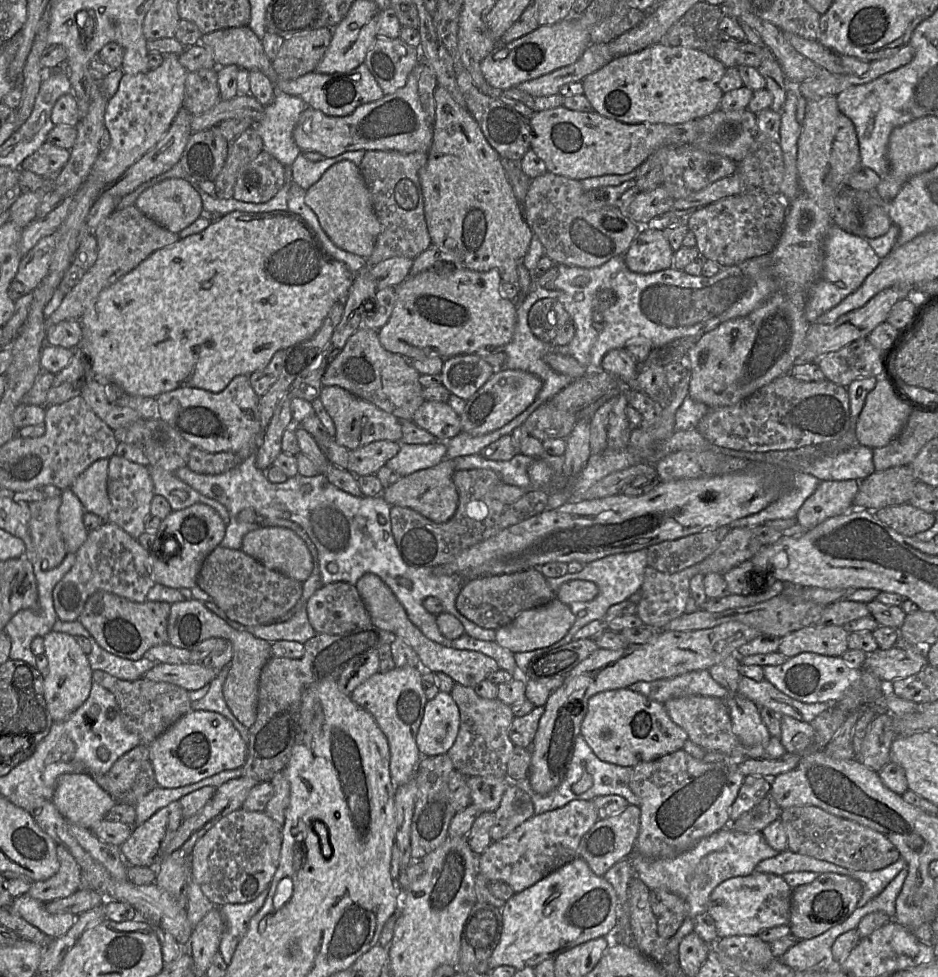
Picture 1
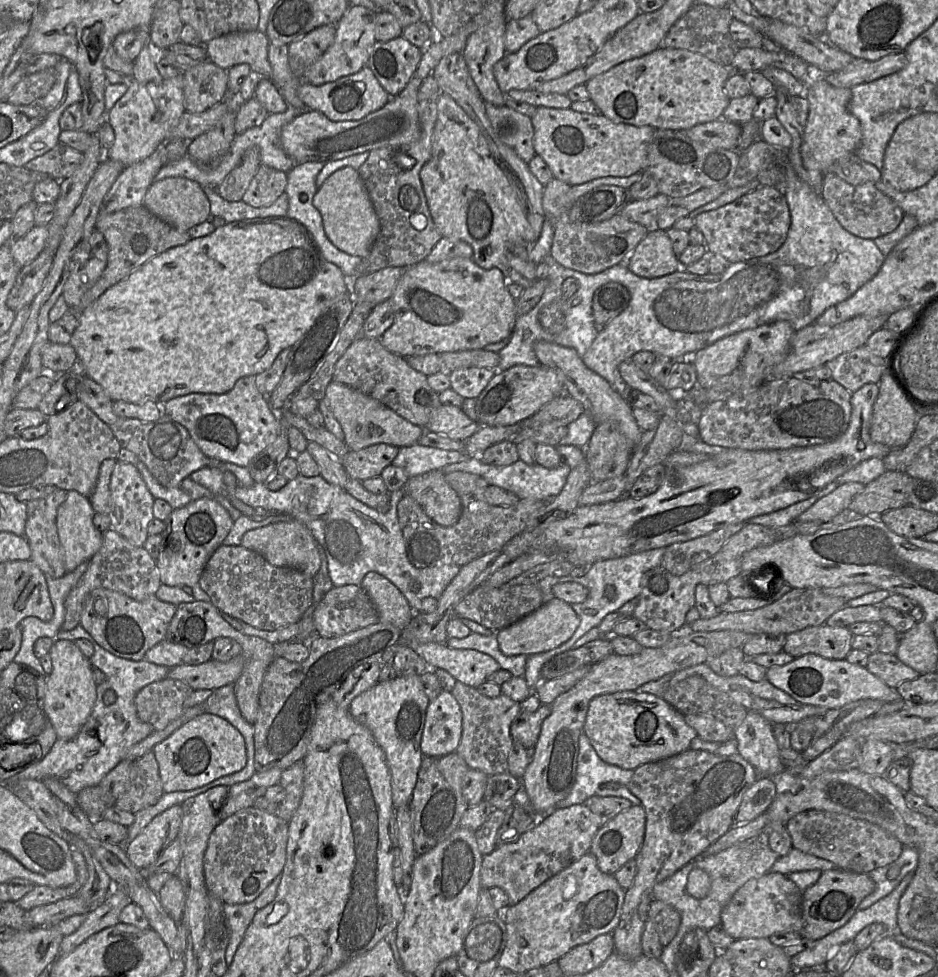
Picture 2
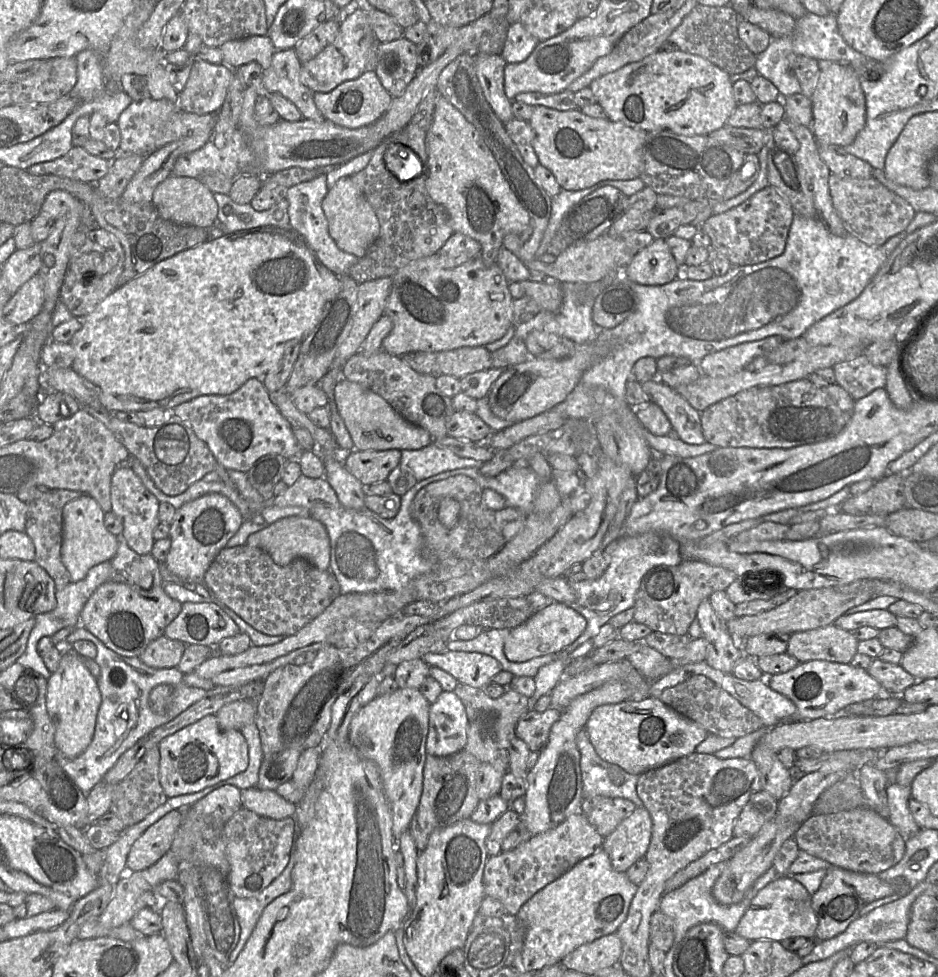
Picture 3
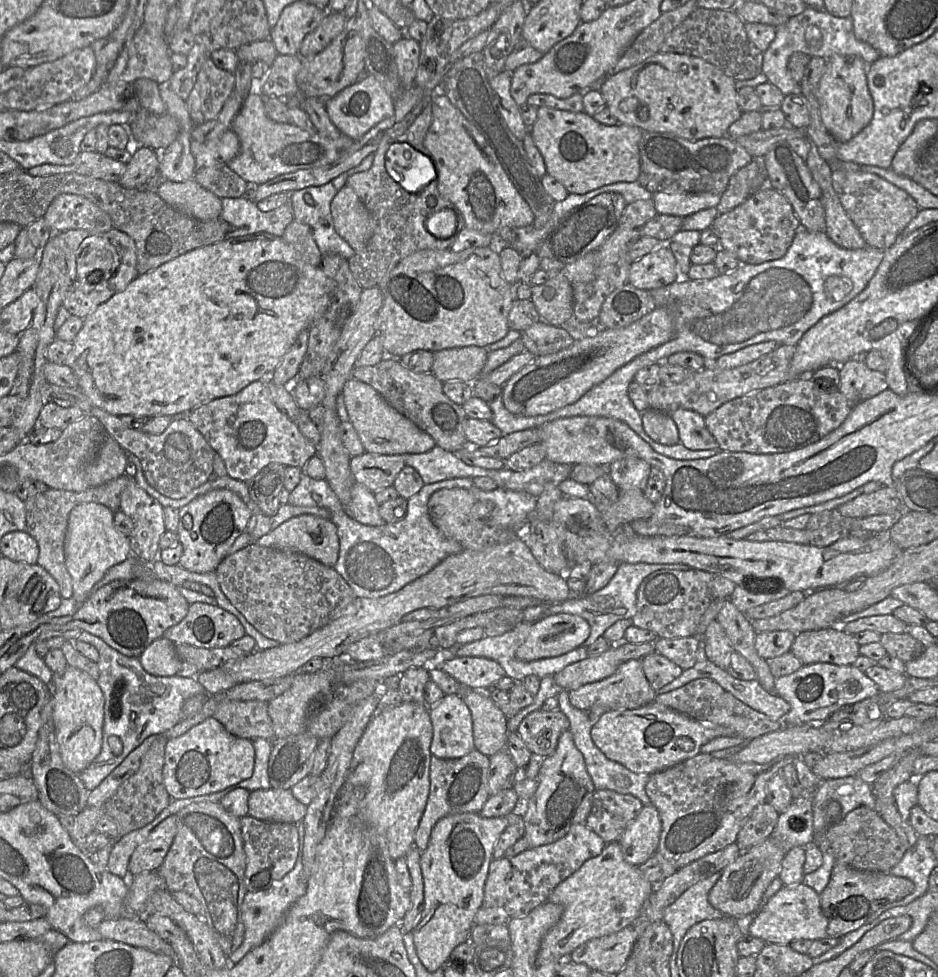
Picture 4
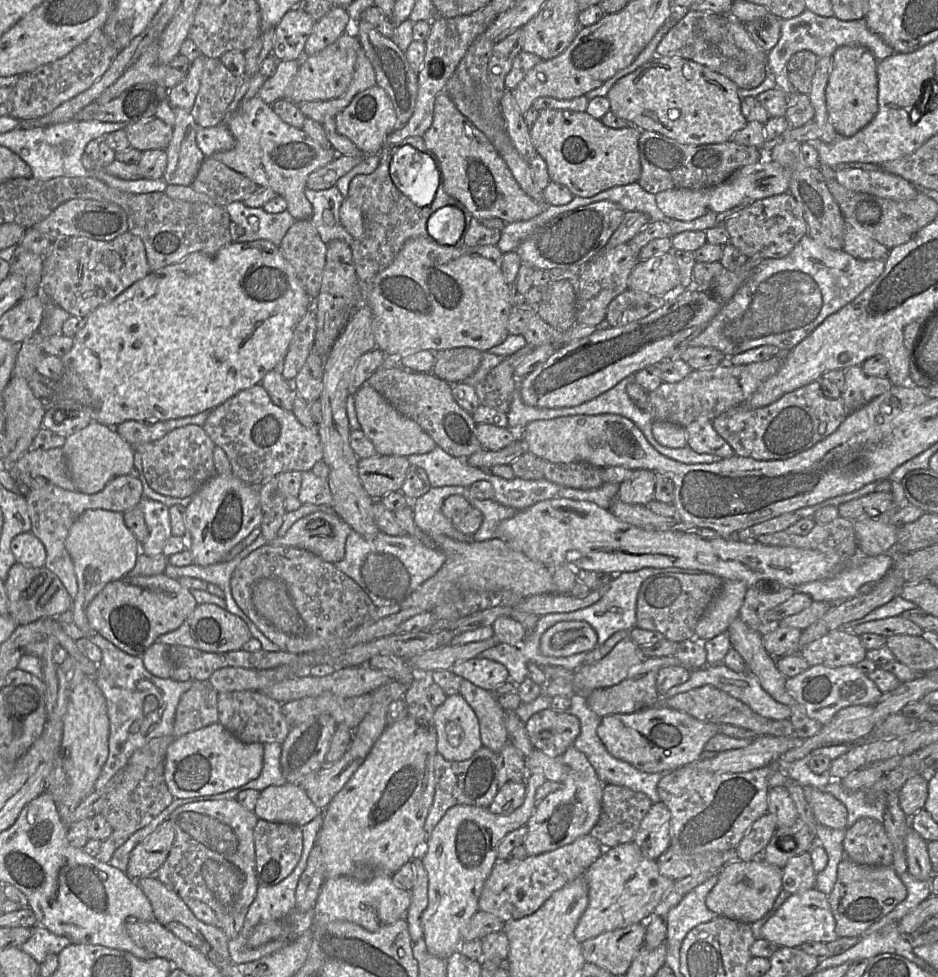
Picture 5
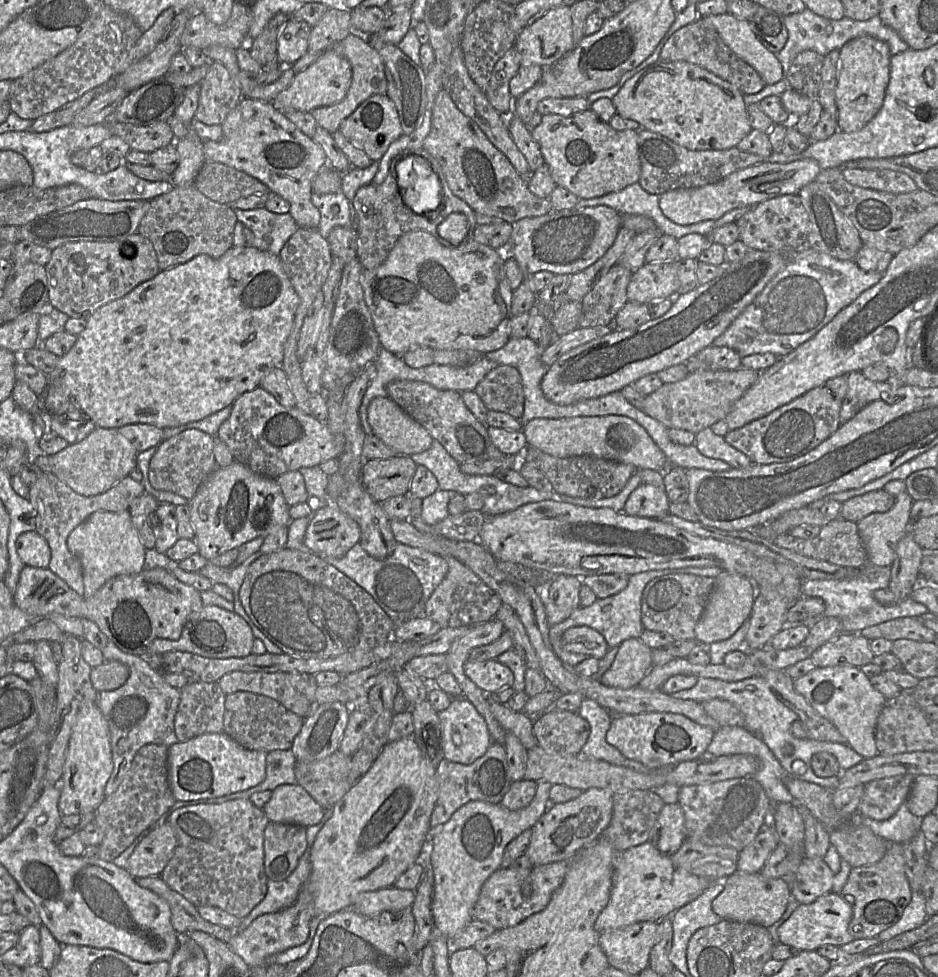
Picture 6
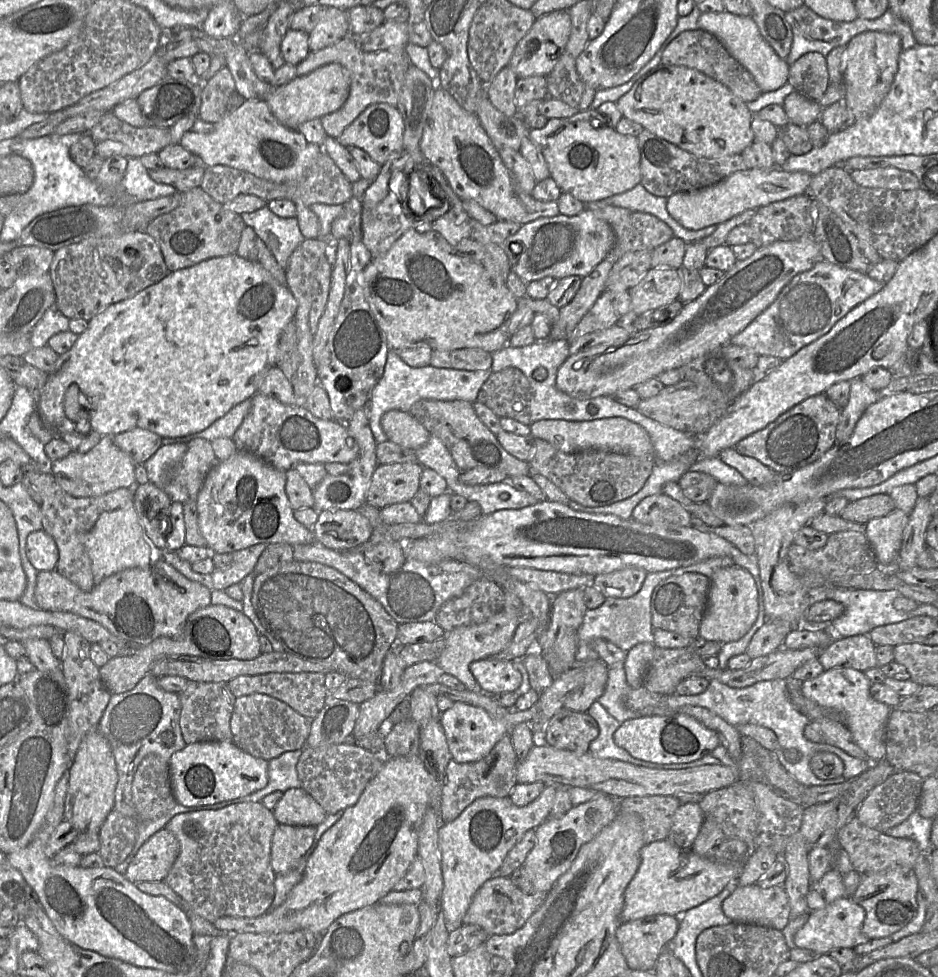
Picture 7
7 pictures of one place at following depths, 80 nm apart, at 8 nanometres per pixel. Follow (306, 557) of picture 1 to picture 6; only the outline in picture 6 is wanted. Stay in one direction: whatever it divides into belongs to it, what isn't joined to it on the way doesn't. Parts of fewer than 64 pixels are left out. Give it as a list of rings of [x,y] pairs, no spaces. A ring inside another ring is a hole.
[[[323,503],[310,518],[304,543],[321,558],[340,558],[360,542],[360,538],[360,527],[355,520],[333,503]]]

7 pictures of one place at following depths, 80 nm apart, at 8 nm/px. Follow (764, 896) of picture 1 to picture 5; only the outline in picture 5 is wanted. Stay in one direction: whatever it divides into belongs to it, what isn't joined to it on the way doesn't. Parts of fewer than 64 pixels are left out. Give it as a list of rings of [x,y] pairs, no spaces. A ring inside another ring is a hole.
[[[810,889],[789,895],[762,925],[760,936],[779,947],[798,948],[806,942],[832,942],[839,938],[835,931],[835,919],[828,895],[817,889]]]

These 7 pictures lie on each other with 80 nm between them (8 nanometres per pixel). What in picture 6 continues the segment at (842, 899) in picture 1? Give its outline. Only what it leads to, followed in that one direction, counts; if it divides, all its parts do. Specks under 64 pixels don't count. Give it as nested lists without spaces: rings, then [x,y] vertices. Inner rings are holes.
[[[892,843],[884,857],[875,864],[851,867],[840,895],[852,906],[853,914],[848,931],[856,939],[874,938],[896,924],[911,900],[902,845]]]

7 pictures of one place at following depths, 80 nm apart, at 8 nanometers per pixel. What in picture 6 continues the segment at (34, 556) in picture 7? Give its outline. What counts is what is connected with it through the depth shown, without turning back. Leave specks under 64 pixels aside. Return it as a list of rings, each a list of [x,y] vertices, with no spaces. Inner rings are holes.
[[[36,531],[20,534],[16,539],[16,551],[25,565],[48,568],[51,550],[45,538]]]

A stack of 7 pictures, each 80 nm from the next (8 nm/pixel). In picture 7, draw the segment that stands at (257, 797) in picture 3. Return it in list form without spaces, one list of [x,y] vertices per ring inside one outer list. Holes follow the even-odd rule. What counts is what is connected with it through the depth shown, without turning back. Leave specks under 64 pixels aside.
[[[302,787],[283,792],[272,812],[278,824],[295,826],[316,827],[328,815]]]

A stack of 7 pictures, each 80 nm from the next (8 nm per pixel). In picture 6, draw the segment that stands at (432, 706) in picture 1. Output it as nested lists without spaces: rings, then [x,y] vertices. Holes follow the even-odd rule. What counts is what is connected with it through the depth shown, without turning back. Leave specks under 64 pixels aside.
[[[452,697],[451,703],[448,708],[438,712],[438,718],[440,721],[444,759],[448,761],[464,765],[471,764],[475,760],[483,756],[489,746],[492,744],[492,740],[484,718],[476,710],[473,704],[463,697]]]

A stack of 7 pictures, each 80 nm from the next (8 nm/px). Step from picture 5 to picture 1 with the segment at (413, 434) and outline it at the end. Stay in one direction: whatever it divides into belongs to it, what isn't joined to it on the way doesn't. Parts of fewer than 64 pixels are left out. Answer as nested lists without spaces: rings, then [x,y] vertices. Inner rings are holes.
[[[323,386],[319,397],[336,428],[334,439],[349,451],[379,440],[400,442],[401,420],[339,386]]]

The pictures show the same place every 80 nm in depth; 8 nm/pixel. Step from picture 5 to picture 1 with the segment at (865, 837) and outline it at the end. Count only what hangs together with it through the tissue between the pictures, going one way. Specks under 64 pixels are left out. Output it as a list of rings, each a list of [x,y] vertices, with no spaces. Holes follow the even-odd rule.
[[[792,806],[781,811],[788,849],[799,854],[860,871],[882,869],[900,857],[895,845],[880,832],[857,822],[833,815],[816,806]]]

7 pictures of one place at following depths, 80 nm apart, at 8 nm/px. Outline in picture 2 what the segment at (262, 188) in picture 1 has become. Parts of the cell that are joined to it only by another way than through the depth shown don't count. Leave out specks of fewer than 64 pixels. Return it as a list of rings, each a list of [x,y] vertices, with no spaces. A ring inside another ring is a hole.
[[[260,165],[242,201],[258,208],[269,206],[286,191],[286,185],[286,172]]]

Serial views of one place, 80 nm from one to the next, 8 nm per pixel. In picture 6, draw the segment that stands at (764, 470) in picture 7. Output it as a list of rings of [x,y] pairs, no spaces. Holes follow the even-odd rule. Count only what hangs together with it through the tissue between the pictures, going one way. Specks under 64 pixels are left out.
[[[711,427],[695,434],[694,445],[707,457],[720,459],[732,468],[747,468],[752,465],[748,456],[728,444],[722,436],[714,433]]]

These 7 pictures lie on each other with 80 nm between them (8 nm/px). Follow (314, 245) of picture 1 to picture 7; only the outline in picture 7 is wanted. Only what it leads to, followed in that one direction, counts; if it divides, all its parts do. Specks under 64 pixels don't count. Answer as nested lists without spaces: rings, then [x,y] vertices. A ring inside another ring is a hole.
[[[237,253],[209,258],[195,265],[171,271],[159,282],[148,286],[133,297],[109,305],[89,320],[86,331],[78,335],[74,345],[67,352],[59,355],[53,368],[47,372],[46,382],[38,394],[36,410],[45,421],[45,425],[48,424],[50,427],[58,429],[56,437],[60,438],[62,438],[60,434],[63,433],[80,431],[86,435],[91,430],[102,437],[113,437],[134,428],[150,430],[162,438],[181,437],[201,432],[227,414],[236,404],[250,399],[258,392],[261,377],[270,368],[276,366],[280,336],[287,324],[293,319],[297,306],[298,303],[287,286],[279,284],[259,262],[240,257]],[[73,384],[76,384],[80,389],[79,402],[84,407],[87,405],[83,394],[89,401],[90,419],[82,418],[81,413],[76,417],[67,417],[66,415],[63,400],[66,391]]]

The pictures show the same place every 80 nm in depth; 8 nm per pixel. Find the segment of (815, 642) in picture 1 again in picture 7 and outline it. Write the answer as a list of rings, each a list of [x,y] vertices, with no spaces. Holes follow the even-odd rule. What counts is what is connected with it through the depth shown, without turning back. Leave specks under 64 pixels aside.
[[[868,635],[835,637],[817,659],[825,670],[852,668],[864,672],[878,667],[875,649],[876,644]]]

